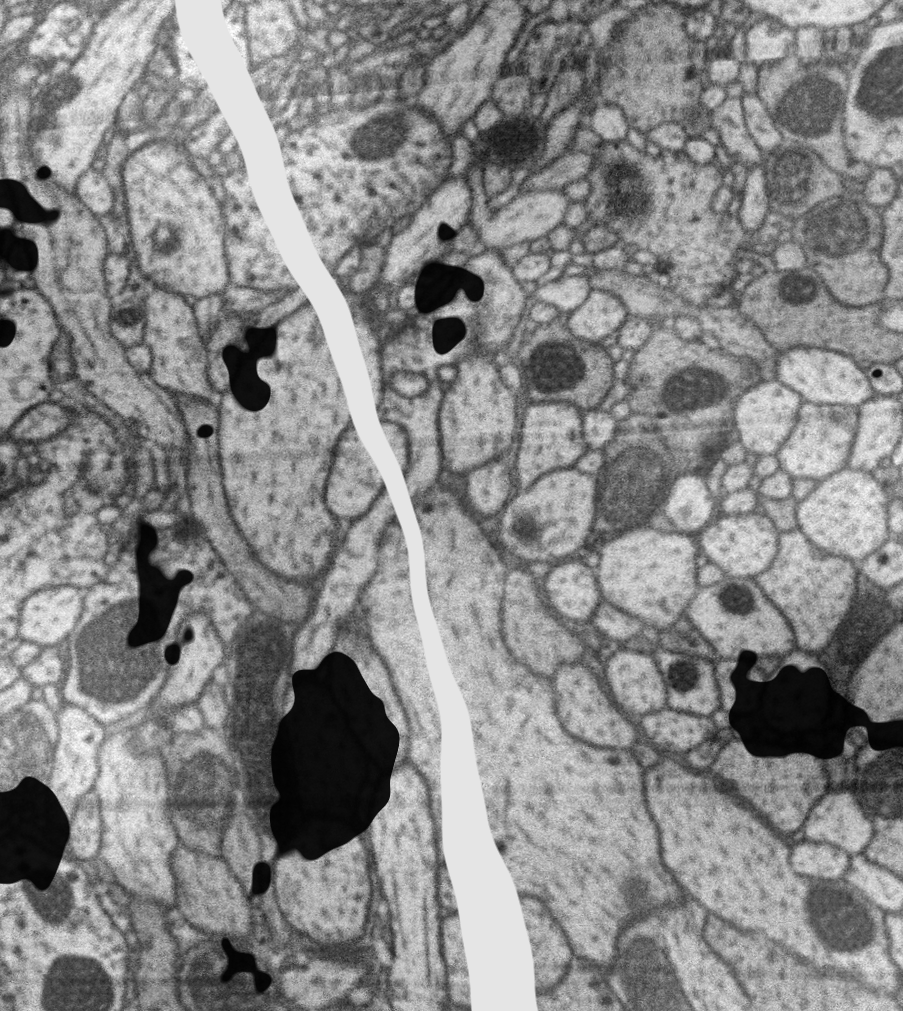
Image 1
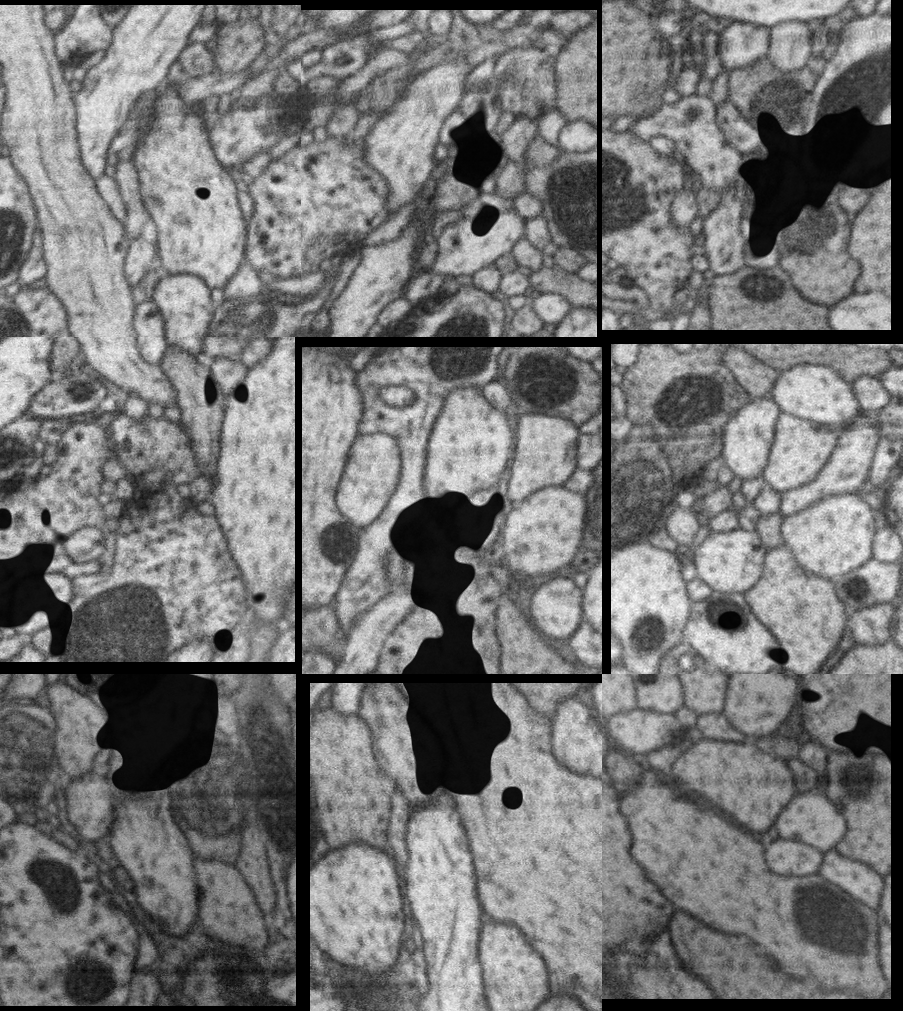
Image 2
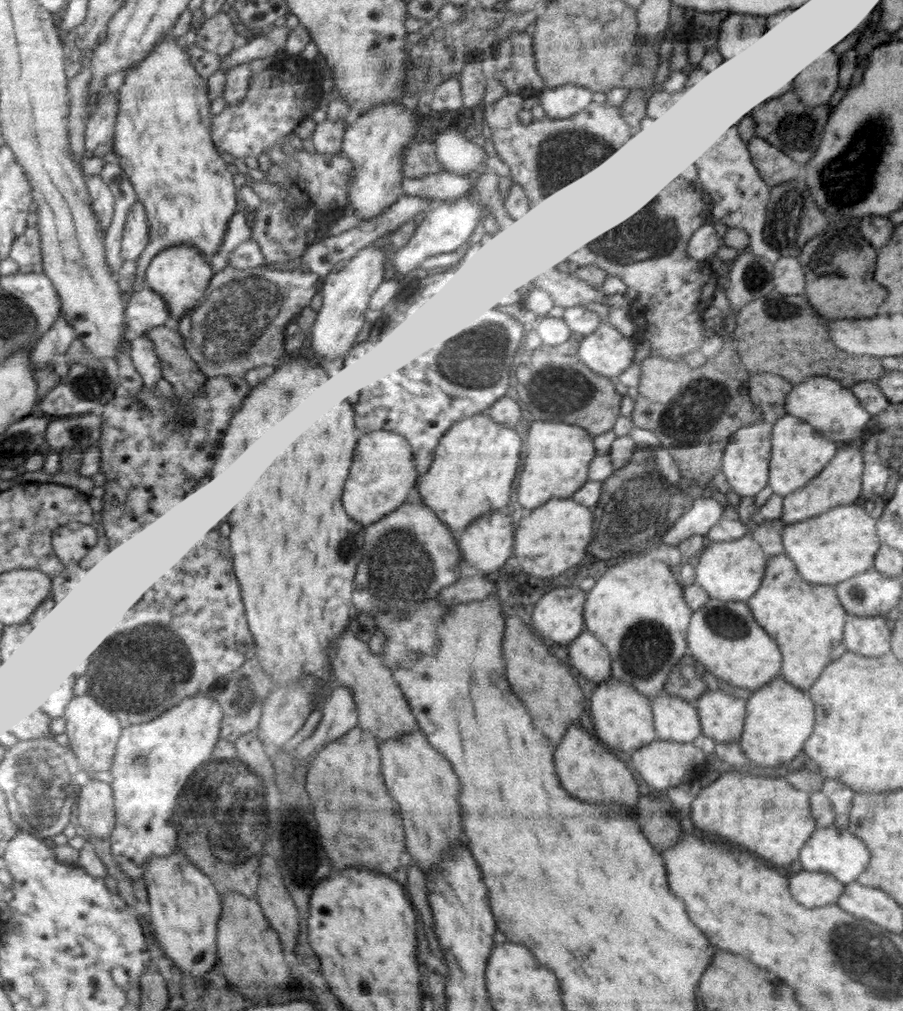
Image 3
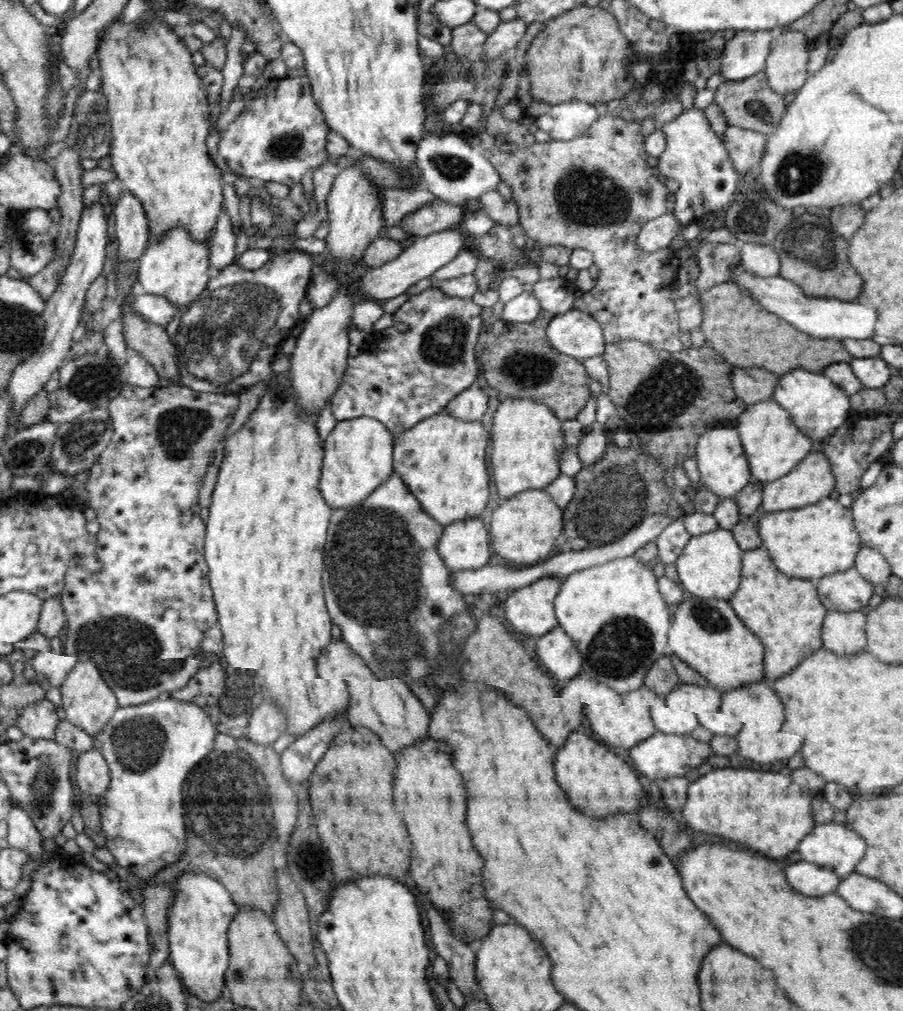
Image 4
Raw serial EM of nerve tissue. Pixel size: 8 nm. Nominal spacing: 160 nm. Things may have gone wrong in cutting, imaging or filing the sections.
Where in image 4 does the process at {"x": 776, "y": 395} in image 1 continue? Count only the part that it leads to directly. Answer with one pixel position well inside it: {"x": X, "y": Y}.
{"x": 722, "y": 463}

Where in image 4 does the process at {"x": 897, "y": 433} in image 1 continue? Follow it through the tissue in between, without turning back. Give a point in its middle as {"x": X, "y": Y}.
{"x": 812, "y": 480}

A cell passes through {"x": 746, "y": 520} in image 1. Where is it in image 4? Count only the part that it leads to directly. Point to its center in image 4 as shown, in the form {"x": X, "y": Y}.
{"x": 710, "y": 565}

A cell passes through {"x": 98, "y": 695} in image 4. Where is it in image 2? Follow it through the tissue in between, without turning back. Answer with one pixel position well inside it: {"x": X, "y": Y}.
{"x": 82, "y": 730}

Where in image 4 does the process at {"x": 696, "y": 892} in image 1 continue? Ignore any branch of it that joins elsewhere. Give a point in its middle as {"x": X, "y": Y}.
{"x": 851, "y": 966}

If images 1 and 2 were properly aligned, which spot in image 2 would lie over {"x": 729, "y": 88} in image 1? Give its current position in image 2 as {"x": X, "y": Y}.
{"x": 700, "y": 85}

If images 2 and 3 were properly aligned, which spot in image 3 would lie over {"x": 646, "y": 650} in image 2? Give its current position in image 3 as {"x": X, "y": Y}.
{"x": 646, "y": 654}

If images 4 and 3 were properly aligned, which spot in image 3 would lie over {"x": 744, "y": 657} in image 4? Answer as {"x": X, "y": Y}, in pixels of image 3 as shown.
{"x": 766, "y": 669}

